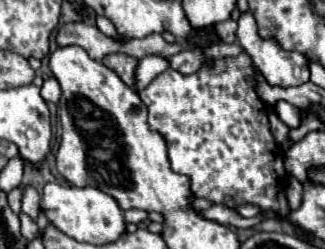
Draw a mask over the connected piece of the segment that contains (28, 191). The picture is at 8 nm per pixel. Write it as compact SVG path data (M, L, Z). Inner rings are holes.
M23 187L23 213L29 215L33 221L39 217L39 193L33 187Z

